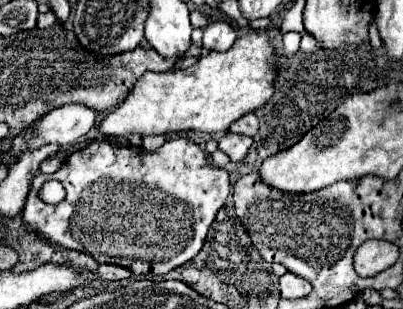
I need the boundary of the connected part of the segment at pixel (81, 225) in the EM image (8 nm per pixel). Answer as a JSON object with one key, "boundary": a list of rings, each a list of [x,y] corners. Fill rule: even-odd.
{"boundary":[[[190,138],[168,140],[158,152],[146,152],[142,146],[116,146],[110,142],[92,142],[90,146],[74,152],[58,172],[38,174],[22,212],[22,224],[42,240],[90,254],[96,262],[120,264],[134,274],[162,276],[188,260],[192,260],[206,240],[208,228],[216,212],[224,206],[230,192],[228,172],[214,168],[204,158],[204,152]],[[58,180],[66,188],[66,198],[60,204],[46,204],[38,194],[44,182]]]}

